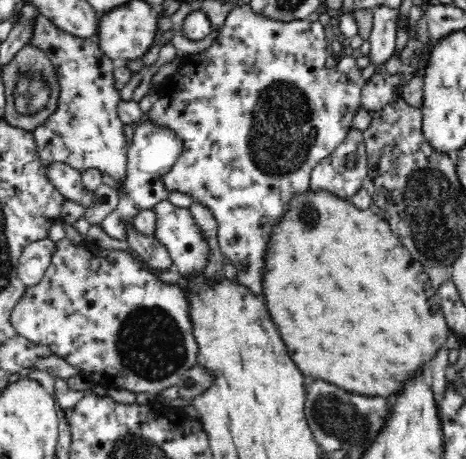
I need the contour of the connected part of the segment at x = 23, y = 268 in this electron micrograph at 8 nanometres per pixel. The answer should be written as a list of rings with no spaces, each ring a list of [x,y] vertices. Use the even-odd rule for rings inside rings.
[[[50,239],[33,242],[26,246],[19,256],[18,276],[26,286],[34,286],[44,278],[44,274],[58,252],[58,243]]]

